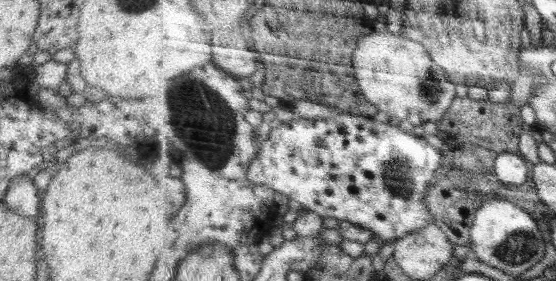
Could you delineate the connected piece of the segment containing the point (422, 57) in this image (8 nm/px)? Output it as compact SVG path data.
M388 30L382 33L372 31L372 35L361 39L356 49L357 78L366 99L380 111L401 121L407 119L414 126L424 125L426 121L438 123L450 113L457 99L457 83L450 81L451 75L440 67L422 42L416 43Z

